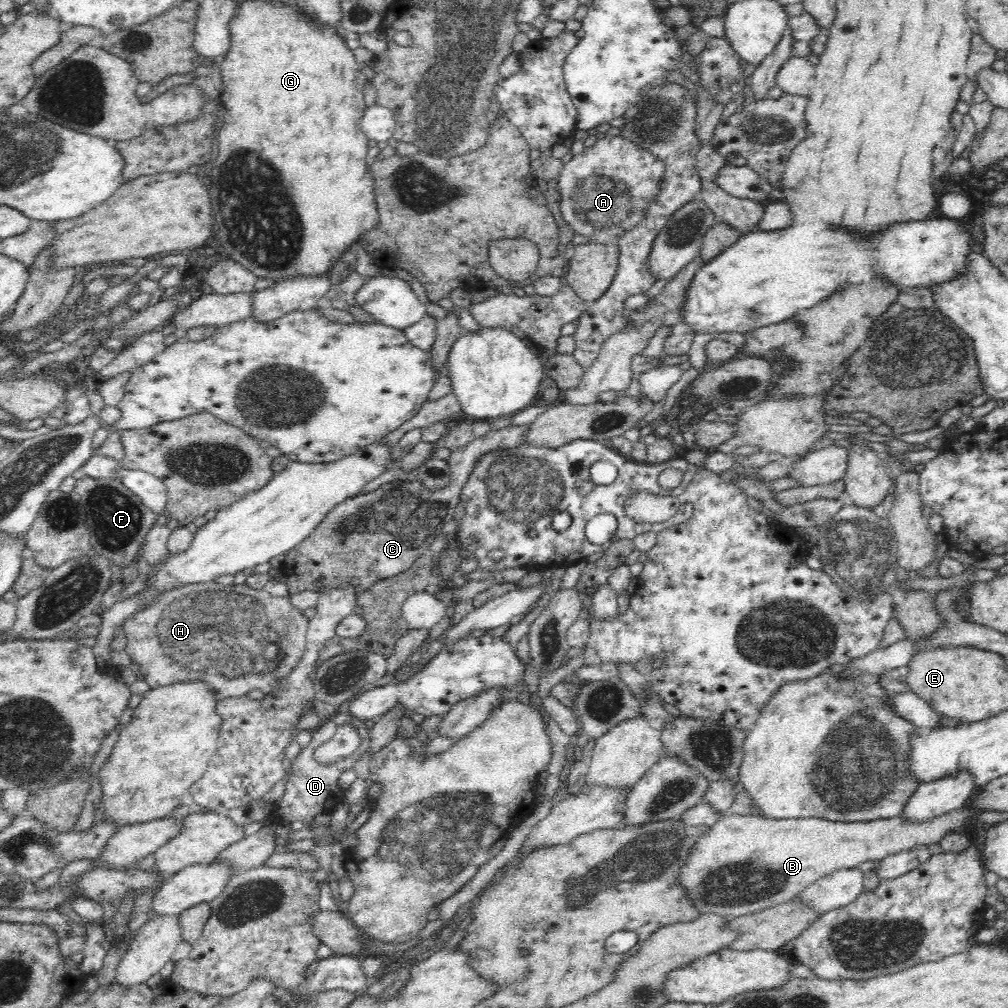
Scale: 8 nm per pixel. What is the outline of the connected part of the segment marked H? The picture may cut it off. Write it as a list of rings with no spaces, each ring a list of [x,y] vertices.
[[[199,582],[194,584],[185,584],[172,590],[164,591],[153,603],[138,609],[123,622],[124,636],[127,638],[125,651],[130,655],[134,663],[140,665],[142,678],[148,683],[151,689],[159,686],[168,686],[172,683],[184,681],[204,681],[208,682],[216,700],[222,700],[226,697],[244,696],[250,690],[258,689],[266,694],[272,689],[279,687],[279,682],[285,679],[298,666],[302,660],[303,652],[306,646],[308,617],[304,616],[304,610],[297,609],[290,602],[290,595],[285,597],[276,597],[268,593],[265,589],[250,588],[246,583],[237,585],[226,585],[210,582]]]

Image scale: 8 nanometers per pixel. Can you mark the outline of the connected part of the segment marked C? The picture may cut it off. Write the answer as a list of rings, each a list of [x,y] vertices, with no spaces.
[[[530,424],[490,430],[481,438],[454,450],[447,461],[451,470],[449,485],[441,489],[428,489],[414,476],[408,475],[408,479],[390,481],[377,490],[362,494],[362,500],[348,498],[338,512],[330,512],[316,531],[284,554],[279,570],[289,594],[319,593],[326,588],[349,584],[359,595],[375,582],[407,571],[416,560],[427,556],[434,538],[454,520],[456,505],[461,501],[462,488],[470,478],[472,468],[486,454],[521,446],[528,428]]]

